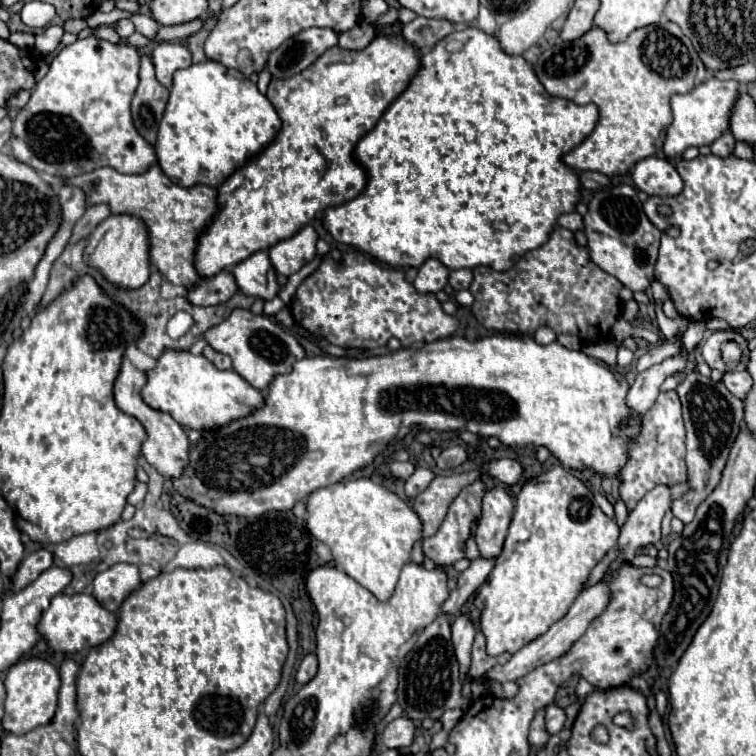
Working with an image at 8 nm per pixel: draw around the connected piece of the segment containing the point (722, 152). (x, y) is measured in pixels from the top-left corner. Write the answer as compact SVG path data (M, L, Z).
M725 131L725 135L721 135L721 137L711 145L711 151L713 151L713 155L727 157L727 155L733 153L733 147L735 147L735 137L731 135L731 131Z

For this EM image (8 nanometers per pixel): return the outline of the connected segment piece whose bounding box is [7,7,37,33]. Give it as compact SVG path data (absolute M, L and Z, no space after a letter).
M11 7L9 9L9 31L25 31L25 33L35 33L37 29L33 29L33 27L27 27L23 21L21 21L21 17L19 17L19 11L15 9L15 7Z

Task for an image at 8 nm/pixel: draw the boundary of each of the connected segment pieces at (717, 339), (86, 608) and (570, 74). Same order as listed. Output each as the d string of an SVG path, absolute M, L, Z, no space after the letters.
M715 331L703 343L703 359L711 369L719 369L719 371L727 371L729 369L729 365L721 359L721 345L725 341L737 341L741 345L741 349L745 351L745 341L737 331Z
M59 593L51 599L49 609L41 615L37 623L37 633L39 637L55 651L61 651L65 655L73 655L81 649L97 647L105 643L117 627L117 615L105 611L93 595L89 593L75 593L75 595L65 595Z
M667 19L633 31L621 43L609 43L605 33L593 27L577 41L559 41L543 51L533 69L545 91L577 105L595 103L599 107L599 121L593 133L569 151L563 161L575 171L599 171L613 177L627 173L637 161L655 155L659 137L671 123L671 95L689 93L695 87L695 61L697 53L689 37Z

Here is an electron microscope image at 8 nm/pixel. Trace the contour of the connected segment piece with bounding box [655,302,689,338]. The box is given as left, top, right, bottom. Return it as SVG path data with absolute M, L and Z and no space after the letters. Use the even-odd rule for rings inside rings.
M662 302L655 304L656 319L659 329L665 338L680 335L688 328L689 321L682 316L678 316L675 319L670 319L665 316L662 310Z

